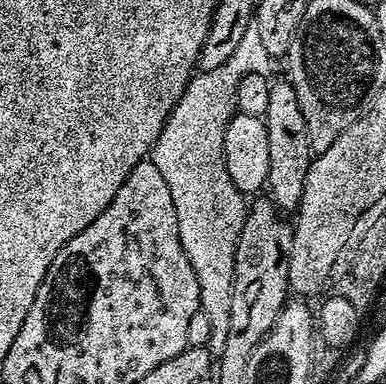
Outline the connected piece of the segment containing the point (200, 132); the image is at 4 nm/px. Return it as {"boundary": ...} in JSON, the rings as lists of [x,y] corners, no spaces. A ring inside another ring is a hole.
{"boundary":[[[254,29],[247,30],[237,49],[233,49],[233,57],[229,57],[225,65],[192,74],[149,152],[151,163],[157,165],[161,177],[165,177],[165,185],[169,185],[169,193],[173,193],[179,240],[189,265],[193,265],[193,273],[197,273],[199,311],[207,318],[206,334],[215,331],[215,335],[219,335],[219,343],[224,343],[223,335],[229,335],[235,250],[248,209],[248,204],[243,203],[244,192],[233,185],[225,165],[225,129],[237,111],[235,94],[241,77],[256,69],[270,72],[271,63],[273,57],[265,53],[261,36]]]}

